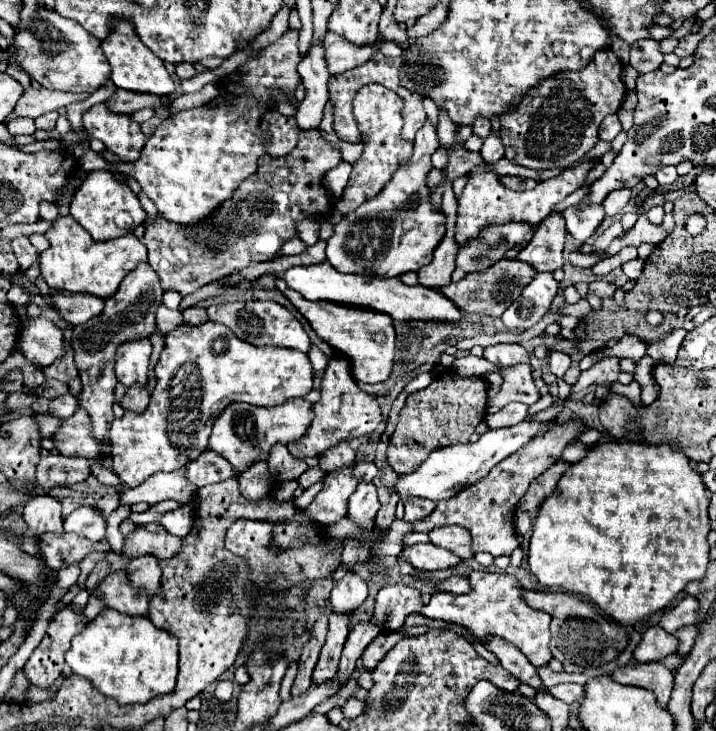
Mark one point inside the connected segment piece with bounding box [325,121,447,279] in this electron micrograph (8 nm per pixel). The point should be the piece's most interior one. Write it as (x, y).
(397, 231)

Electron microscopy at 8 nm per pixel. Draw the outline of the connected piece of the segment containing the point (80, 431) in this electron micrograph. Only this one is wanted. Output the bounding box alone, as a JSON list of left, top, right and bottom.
[51,407,101,459]

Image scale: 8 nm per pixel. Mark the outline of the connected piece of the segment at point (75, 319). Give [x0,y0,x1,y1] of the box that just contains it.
[53,291,105,325]

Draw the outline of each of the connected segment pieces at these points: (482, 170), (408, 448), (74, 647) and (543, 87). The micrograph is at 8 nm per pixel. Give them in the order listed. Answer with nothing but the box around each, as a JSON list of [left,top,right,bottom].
[[455,161,591,247],[387,371,487,475],[65,609,177,705],[501,49,625,171]]

